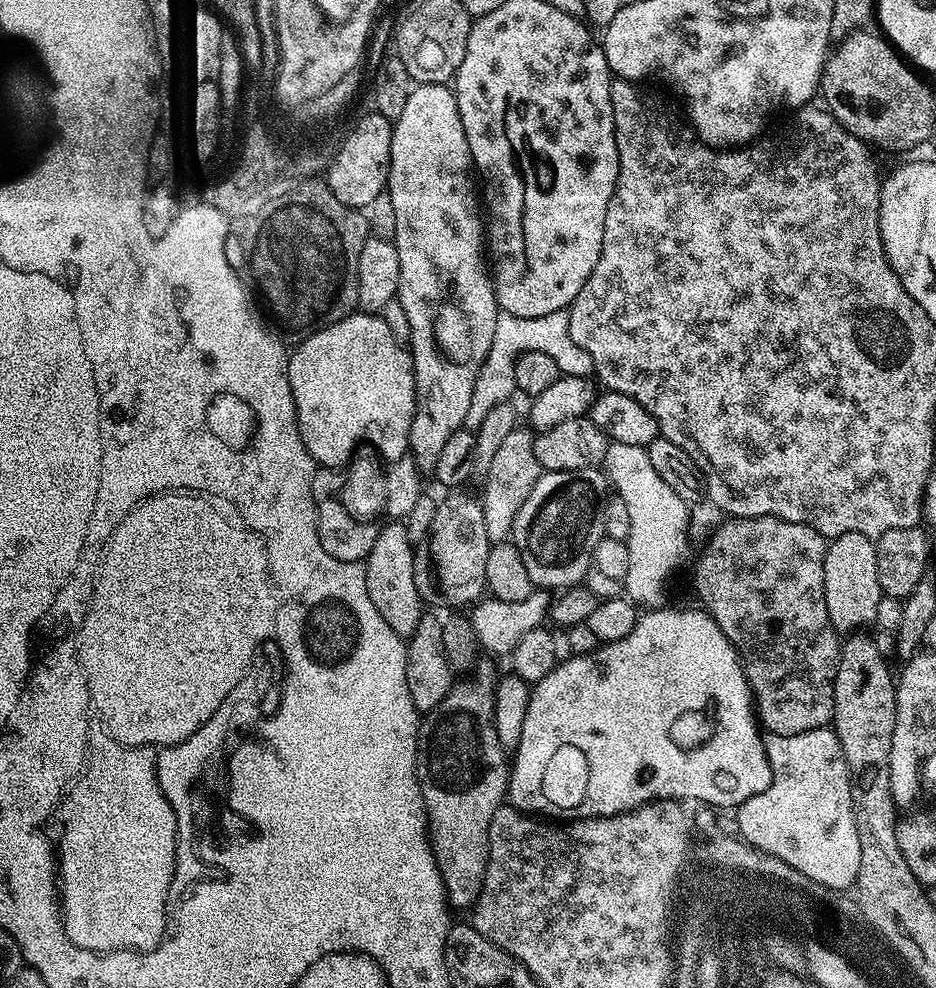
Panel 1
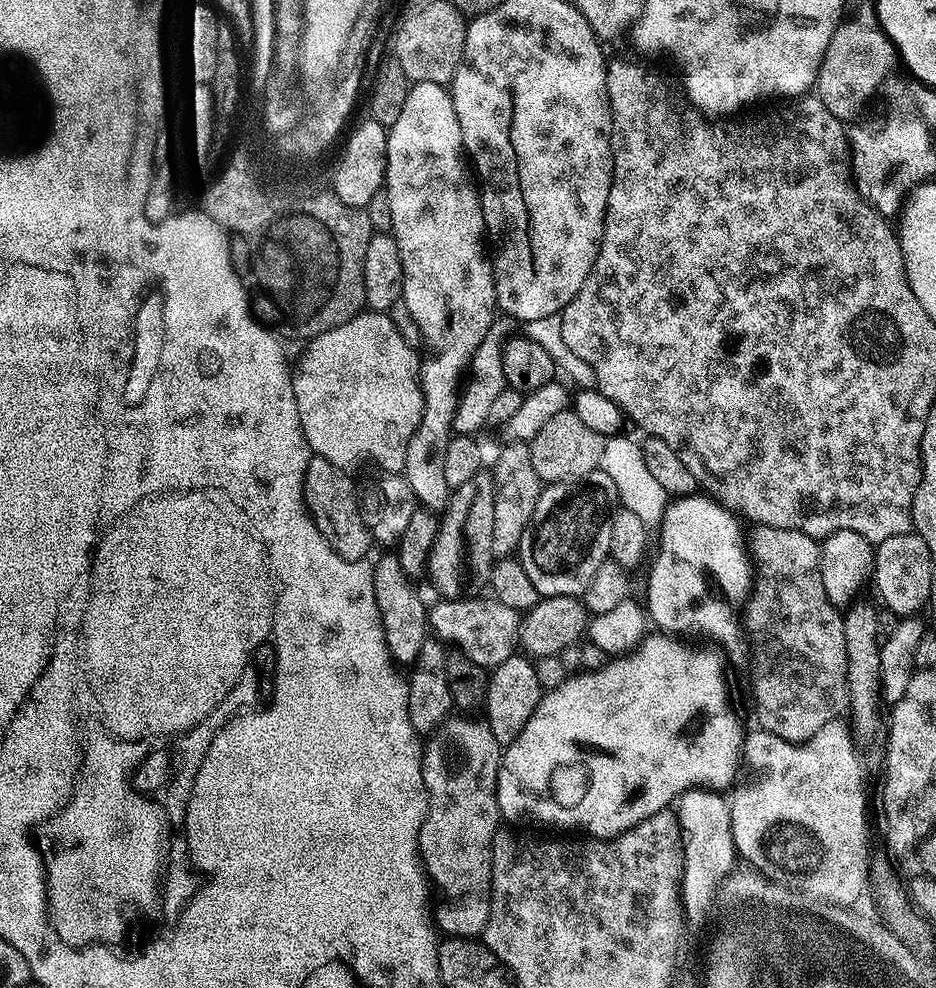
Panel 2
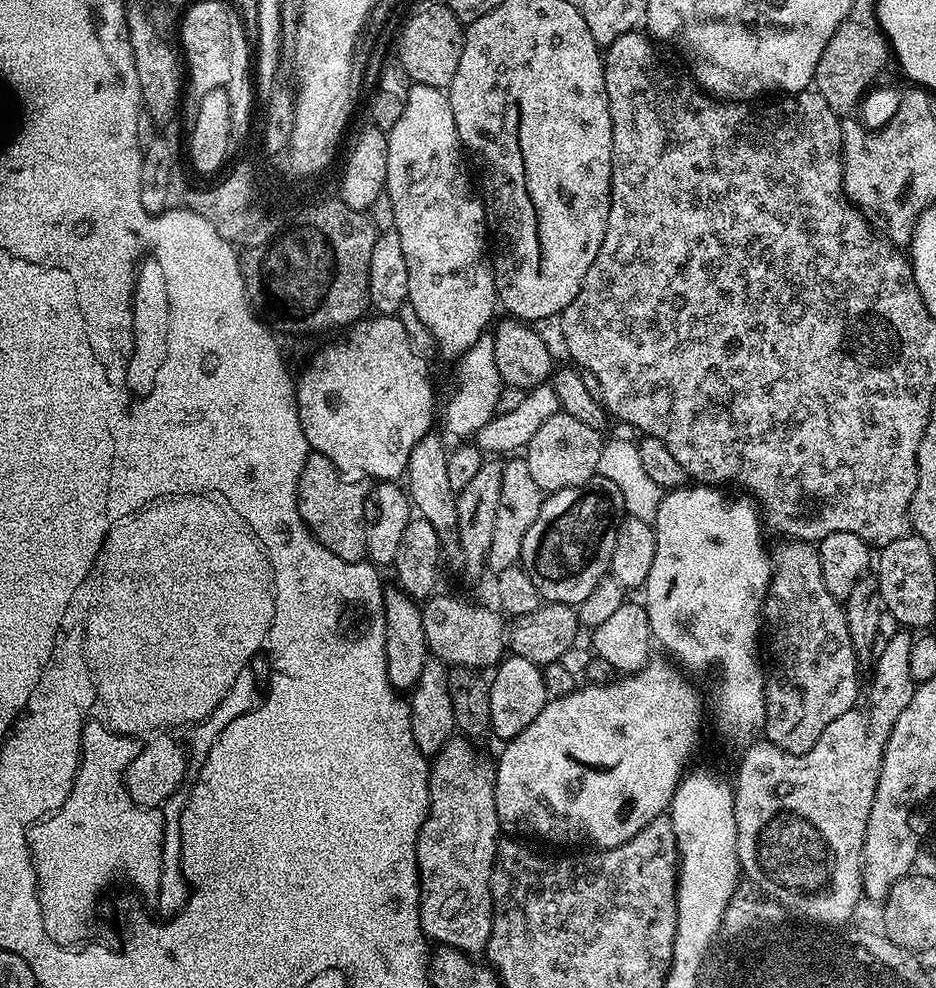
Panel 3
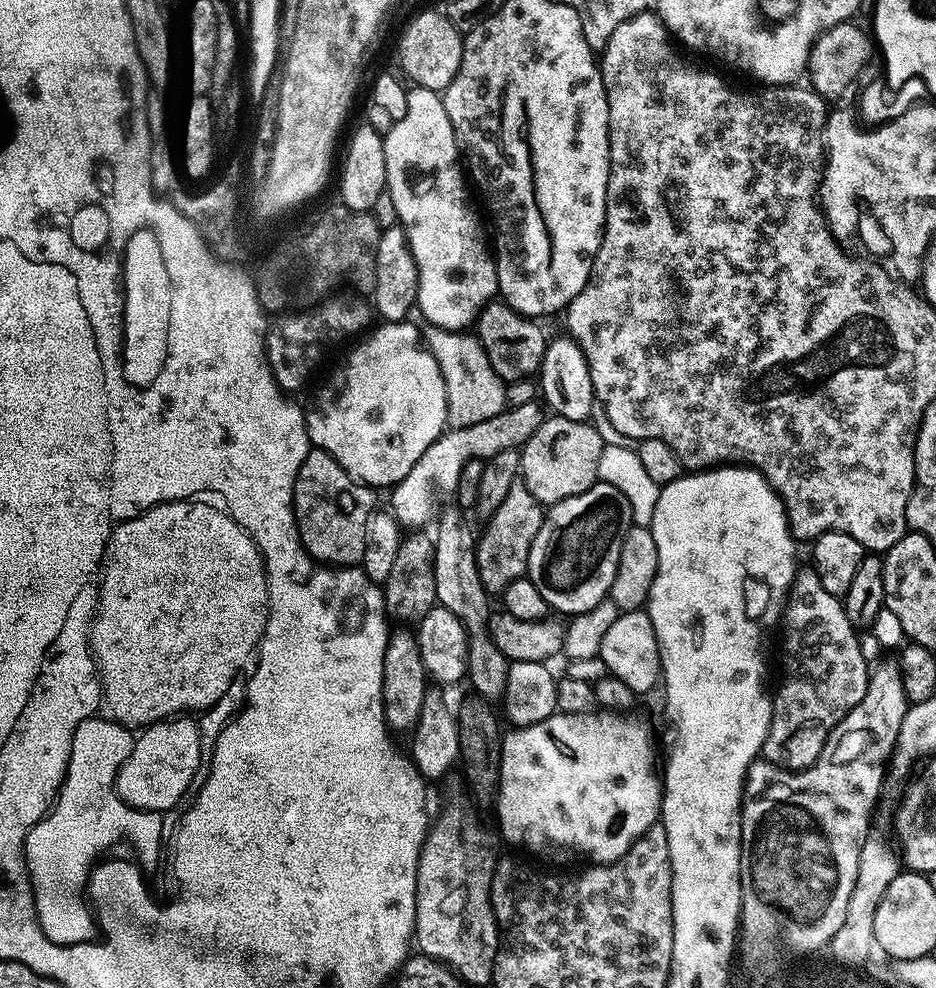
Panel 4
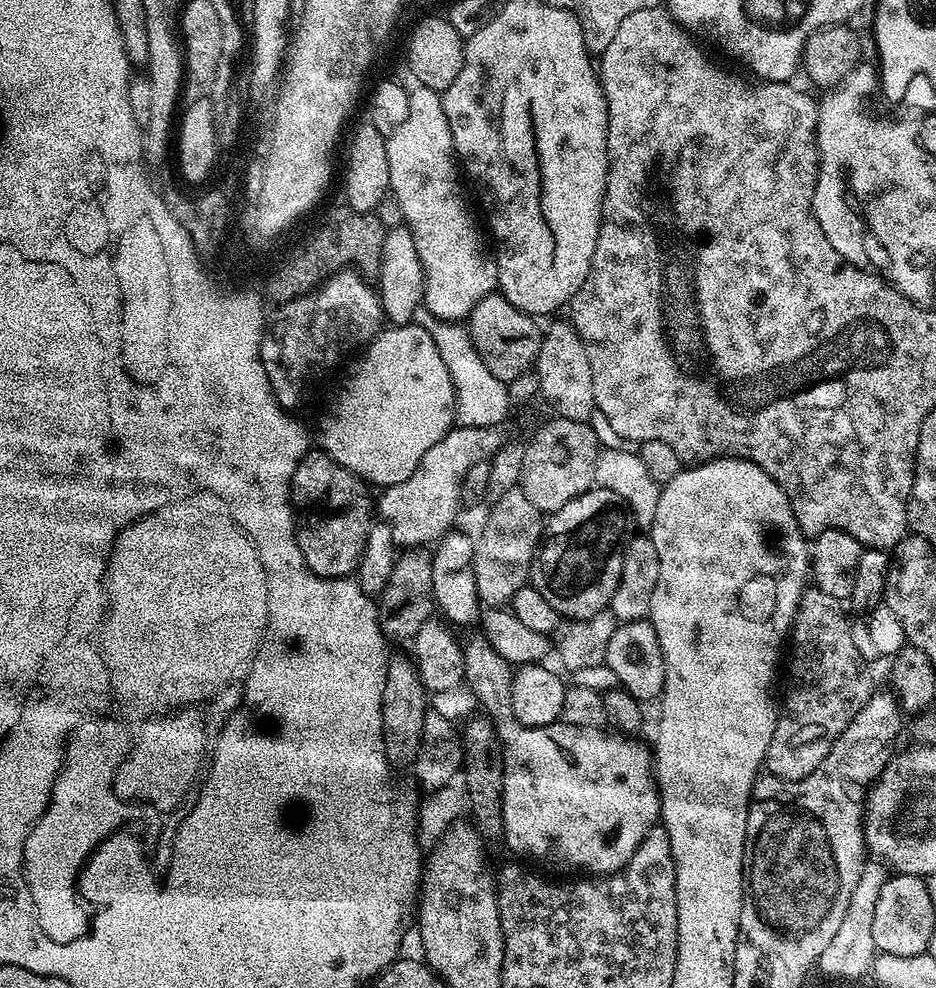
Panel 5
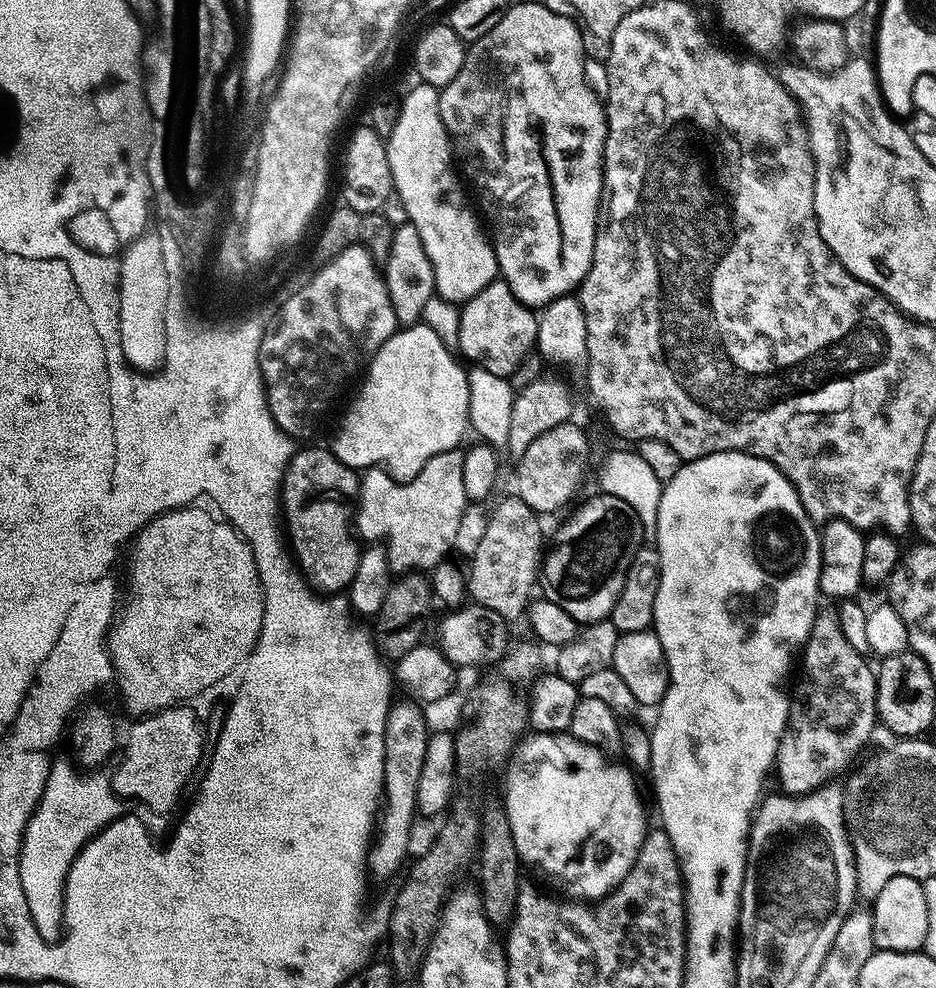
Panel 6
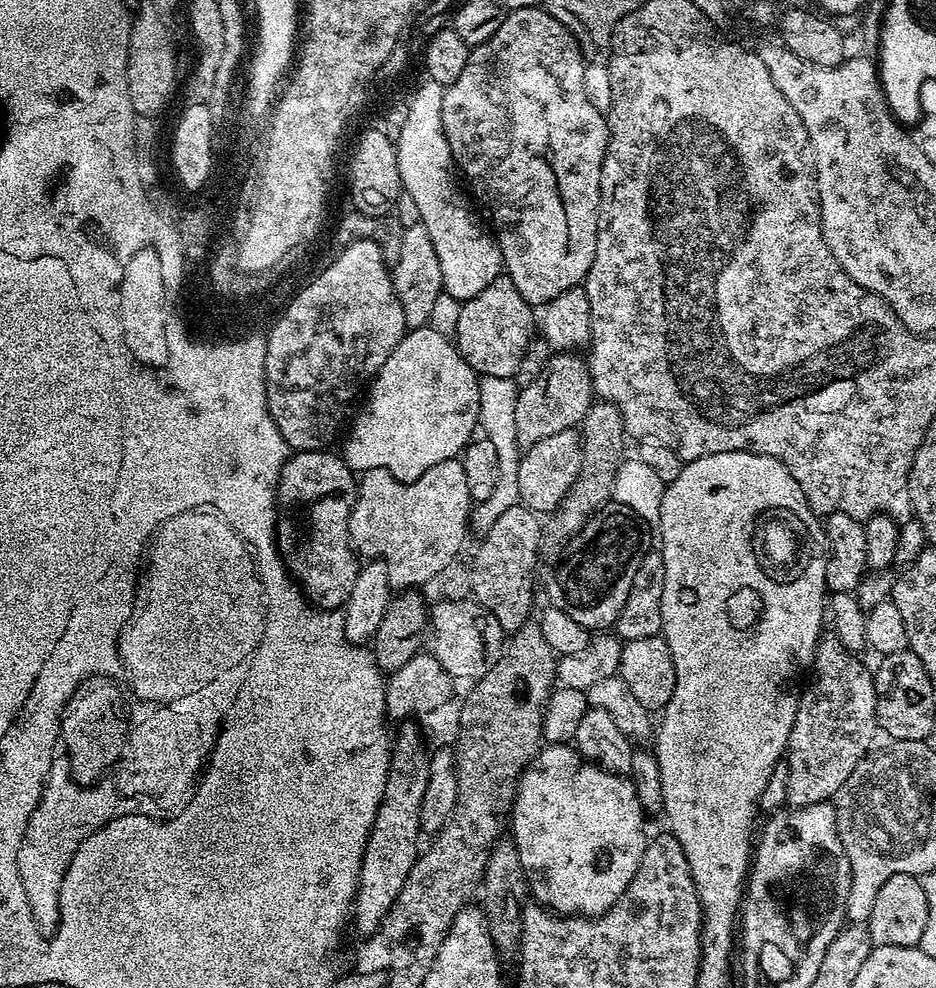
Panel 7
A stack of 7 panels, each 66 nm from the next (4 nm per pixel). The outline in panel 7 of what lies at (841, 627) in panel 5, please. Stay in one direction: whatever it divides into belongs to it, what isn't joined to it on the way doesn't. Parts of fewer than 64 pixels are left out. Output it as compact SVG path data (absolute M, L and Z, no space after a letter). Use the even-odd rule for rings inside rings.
M834 634L821 635L816 644L816 654L810 665L811 671L816 671L816 684L810 685L804 693L799 693L794 726L788 735L786 764L788 760L789 805L804 808L808 804L831 801L839 793L846 778L850 778L854 766L858 766L858 762L869 755L873 747L872 739L878 736L876 682L873 669L867 668L860 659L857 653L848 652Z

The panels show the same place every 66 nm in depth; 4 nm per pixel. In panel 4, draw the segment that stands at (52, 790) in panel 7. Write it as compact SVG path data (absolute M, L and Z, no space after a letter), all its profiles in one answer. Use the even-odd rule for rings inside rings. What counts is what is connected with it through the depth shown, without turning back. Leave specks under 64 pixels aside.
M88 719L82 724L80 731L76 734L71 775L68 776L68 784L64 789L64 797L60 801L60 807L56 809L56 813L53 813L50 820L44 821L44 824L32 832L28 844L24 847L24 861L28 867L28 879L32 882L32 902L36 906L36 917L42 926L42 934L46 934L46 938L50 938L50 942L55 944L63 946L87 944L93 939L94 916L89 905L80 897L80 884L84 884L84 872L88 872L88 864L92 864L92 856L96 856L96 852L100 852L100 848L104 848L104 844L112 844L112 840L116 840L116 836L128 836L128 840L132 840L132 844L136 844L136 848L140 848L140 856L144 856L144 864L152 864L152 860L156 860L156 840L161 840L163 837L163 834L160 833L160 820L156 820L156 816L140 816L140 812L128 812L128 808L124 808L124 804L120 804L120 800L116 800L116 796L112 796L112 772L116 772L116 764L120 764L120 760L123 760L126 755L128 755L128 728L125 732L120 732L120 724L116 724L114 721L96 724L92 719Z

